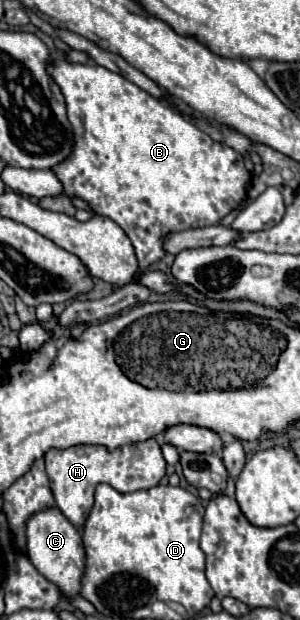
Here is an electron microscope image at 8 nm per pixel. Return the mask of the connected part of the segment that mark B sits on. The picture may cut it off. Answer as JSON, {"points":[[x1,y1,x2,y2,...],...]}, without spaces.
{"points":[[61,51,53,59,49,73,65,95,67,117,75,131,75,147,71,155,55,165,53,173,63,183,67,195,81,197,89,203,93,213,113,219,127,233,135,247,141,271,165,255,163,237,167,233,217,225,247,195,251,173,245,169,241,153,213,141,181,113,161,99,151,97,119,73,93,63,67,63]]}

